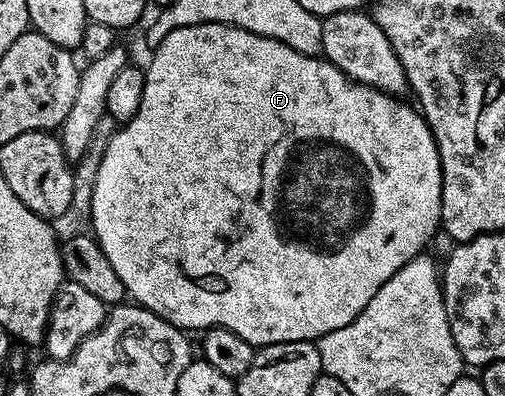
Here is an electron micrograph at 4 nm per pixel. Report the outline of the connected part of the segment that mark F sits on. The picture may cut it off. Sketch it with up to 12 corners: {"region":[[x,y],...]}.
{"region":[[173,29],[89,220],[138,306],[318,341],[441,227],[412,104]]}

